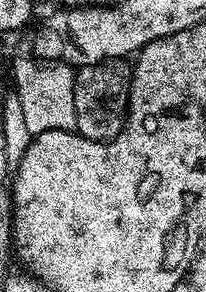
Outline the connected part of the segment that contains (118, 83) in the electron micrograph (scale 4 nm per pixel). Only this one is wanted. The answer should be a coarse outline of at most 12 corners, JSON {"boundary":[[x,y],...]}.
{"boundary":[[126,60],[78,68],[76,132],[109,142],[128,118]]}

